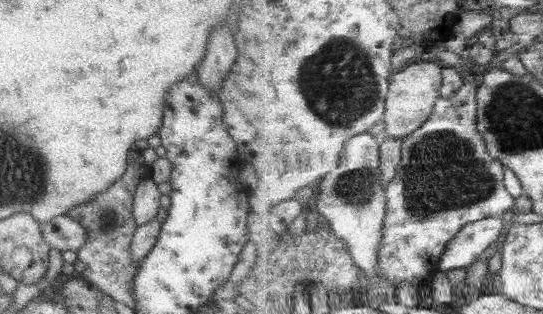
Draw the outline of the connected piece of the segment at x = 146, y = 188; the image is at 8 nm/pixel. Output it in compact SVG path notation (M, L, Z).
M150 177L137 183L132 201L132 217L136 225L150 221L158 211L161 194L158 192L156 184Z

